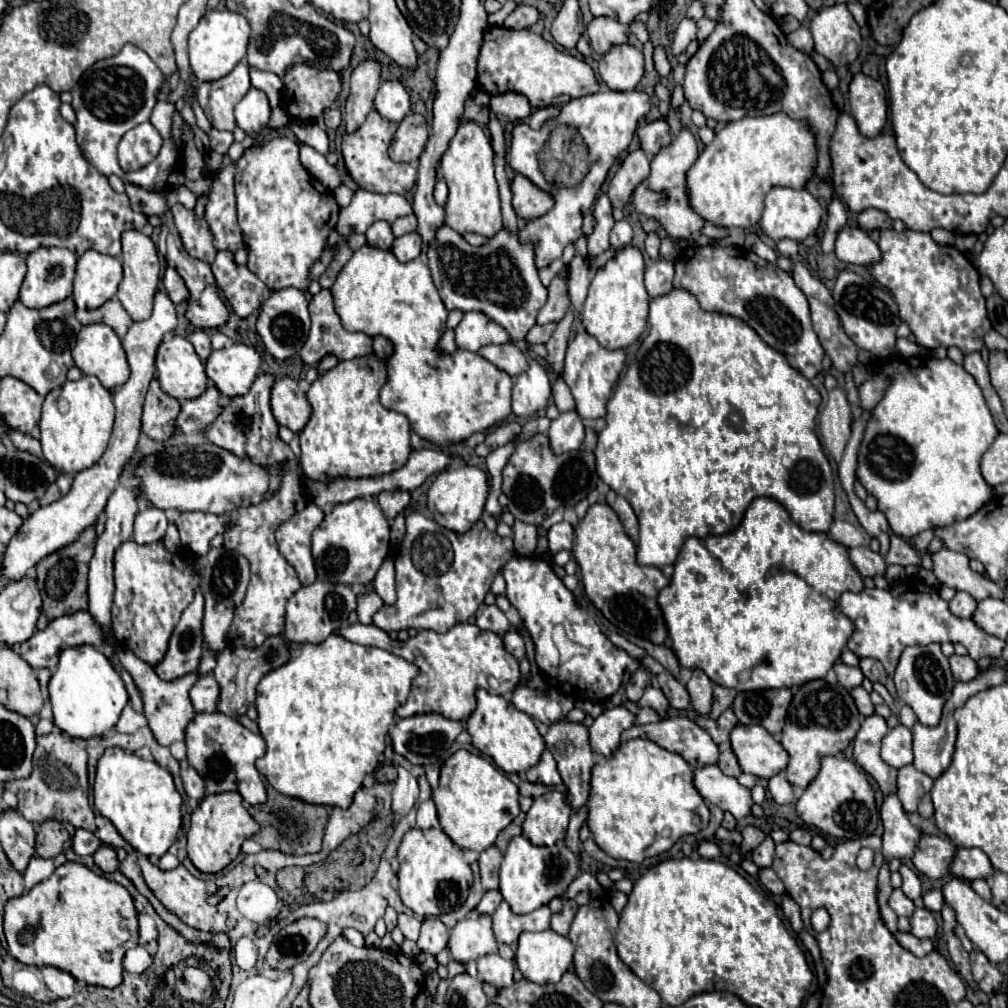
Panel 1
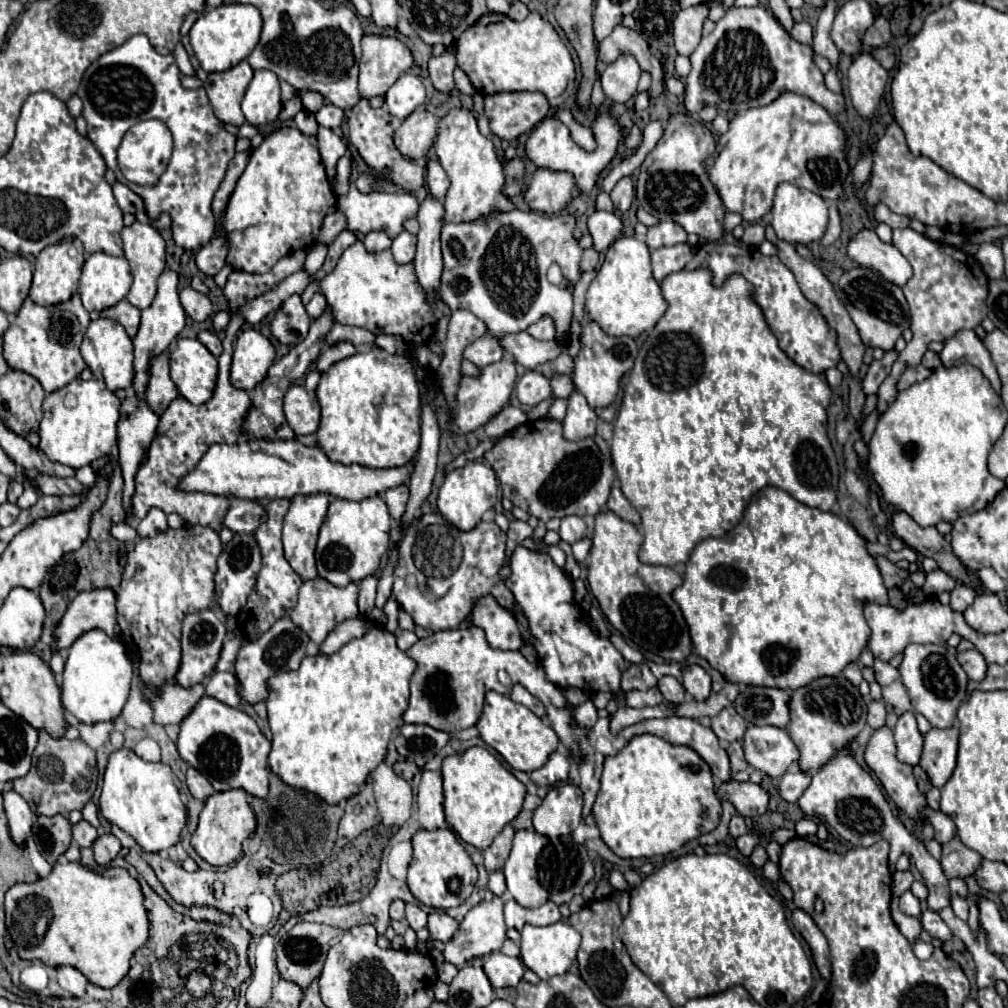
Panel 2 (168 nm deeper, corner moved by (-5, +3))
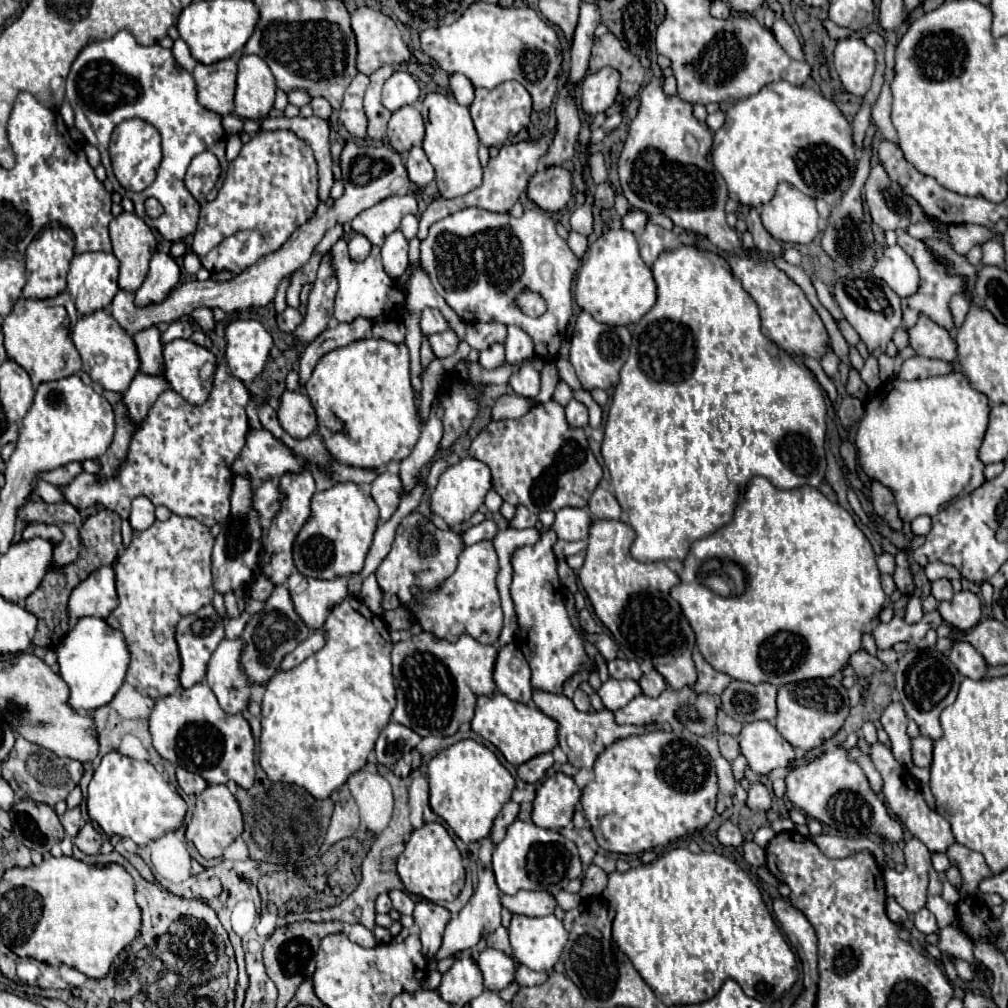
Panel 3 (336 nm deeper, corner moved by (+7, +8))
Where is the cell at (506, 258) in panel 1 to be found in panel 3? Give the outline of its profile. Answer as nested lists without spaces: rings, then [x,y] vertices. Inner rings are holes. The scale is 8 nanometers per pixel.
[[[466,207],[456,211],[434,225],[430,225],[428,237],[420,245],[422,267],[430,273],[434,289],[444,297],[444,301],[456,311],[456,315],[466,321],[498,321],[504,325],[520,325],[536,345],[536,353],[546,361],[552,361],[558,353],[562,339],[566,335],[566,325],[572,315],[572,295],[570,285],[580,259],[570,251],[566,241],[556,233],[556,219],[544,211],[524,211],[520,219],[510,213],[492,213],[480,207]],[[524,291],[534,291],[544,297],[548,311],[539,318],[528,317],[516,305],[516,297]]]

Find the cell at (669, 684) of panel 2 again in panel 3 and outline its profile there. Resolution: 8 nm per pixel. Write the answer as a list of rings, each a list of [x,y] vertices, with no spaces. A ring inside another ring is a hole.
[[[654,669],[648,675],[644,675],[638,683],[640,683],[644,695],[648,695],[648,697],[658,697],[668,687],[668,683],[664,681],[664,677],[658,671],[654,671]]]

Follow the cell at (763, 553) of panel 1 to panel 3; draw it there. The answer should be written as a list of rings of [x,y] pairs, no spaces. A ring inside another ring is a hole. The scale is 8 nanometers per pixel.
[[[752,477],[750,485],[744,493],[744,499],[736,507],[736,519],[732,523],[724,525],[722,529],[718,529],[710,537],[704,537],[704,539],[698,539],[698,541],[692,543],[692,547],[690,547],[686,559],[684,559],[684,569],[682,569],[682,575],[680,575],[680,583],[670,589],[670,597],[674,601],[678,601],[678,605],[682,607],[684,617],[688,619],[690,627],[696,633],[696,647],[700,649],[706,663],[710,663],[716,671],[730,675],[732,679],[748,681],[752,685],[770,683],[774,687],[780,687],[780,685],[786,685],[786,683],[792,683],[792,681],[812,679],[812,677],[832,677],[832,675],[836,675],[842,667],[848,665],[850,655],[860,651],[860,639],[862,639],[864,627],[882,611],[884,601],[886,601],[886,595],[880,587],[880,571],[876,567],[876,555],[872,551],[872,545],[864,537],[864,533],[856,527],[852,515],[846,509],[842,509],[838,503],[828,501],[820,491],[816,491],[808,485],[800,487],[800,489],[792,489],[792,491],[782,491],[782,489],[776,489],[764,477]],[[706,559],[728,559],[728,561],[734,561],[736,565],[740,565],[744,569],[744,575],[748,577],[744,593],[742,595],[732,595],[732,597],[722,597],[722,595],[714,593],[710,587],[706,587],[702,581],[698,581],[698,569]]]

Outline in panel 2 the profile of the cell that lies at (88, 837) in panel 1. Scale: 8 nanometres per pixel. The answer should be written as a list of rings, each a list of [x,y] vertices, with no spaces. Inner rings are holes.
[[[80,820],[78,824],[72,826],[72,836],[78,842],[80,848],[88,848],[94,844],[94,840],[98,838],[98,832],[94,826],[90,826],[86,820]]]

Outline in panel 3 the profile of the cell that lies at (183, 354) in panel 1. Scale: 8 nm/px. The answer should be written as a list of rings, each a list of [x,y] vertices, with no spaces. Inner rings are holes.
[[[174,339],[174,341],[170,341],[170,343],[164,345],[164,377],[170,383],[170,387],[176,393],[180,393],[192,405],[202,405],[206,401],[208,393],[210,393],[210,389],[202,385],[202,379],[198,375],[200,367],[204,363],[208,363],[208,361],[214,363],[216,361],[214,355],[208,349],[192,343],[190,339]]]

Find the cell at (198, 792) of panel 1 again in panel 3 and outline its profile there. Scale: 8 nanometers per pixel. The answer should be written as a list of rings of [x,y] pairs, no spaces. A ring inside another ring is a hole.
[[[178,767],[178,769],[176,769],[176,779],[178,779],[178,785],[180,785],[180,789],[182,789],[184,793],[200,795],[200,793],[208,787],[208,783],[206,783],[200,775],[190,773],[190,771],[182,769],[182,767]]]

